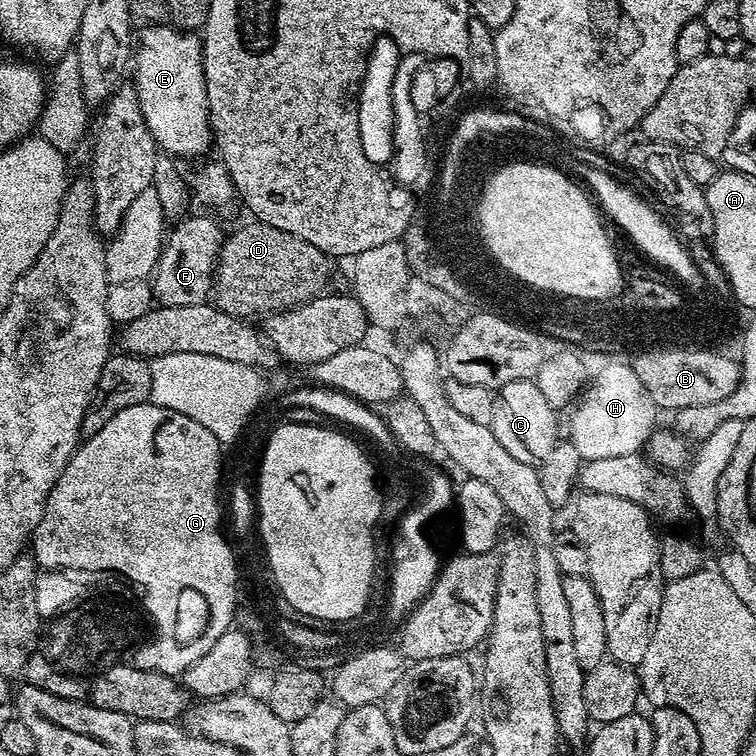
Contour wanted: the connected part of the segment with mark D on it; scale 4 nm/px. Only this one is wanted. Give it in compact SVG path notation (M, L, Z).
M251 222L252 224L244 224L241 228L236 228L232 233L223 237L220 245L220 256L216 260L216 271L212 281L212 291L210 293L211 303L216 305L218 310L222 310L231 316L239 316L241 318L253 318L252 316L260 316L259 318L267 318L274 312L287 312L290 308L297 308L299 304L305 304L308 300L321 295L325 291L324 288L328 284L328 279L332 276L333 261L322 250L318 250L318 246L310 246L310 242L302 242L302 238L294 238L294 234L286 234L286 230L278 230L278 226L270 226L269 224L261 224L259 222Z

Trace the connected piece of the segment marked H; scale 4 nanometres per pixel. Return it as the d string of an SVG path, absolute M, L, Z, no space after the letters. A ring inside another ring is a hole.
M628 362L608 364L604 369L601 367L595 373L588 399L576 402L570 415L570 443L578 449L580 459L584 462L640 452L648 444L658 424L656 403Z

